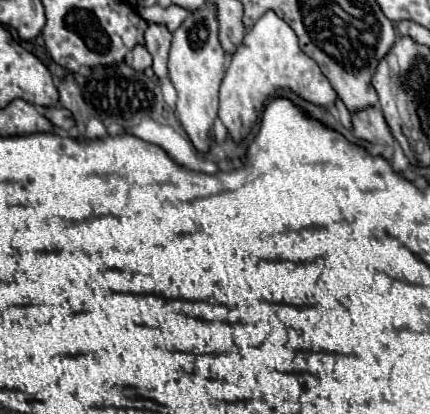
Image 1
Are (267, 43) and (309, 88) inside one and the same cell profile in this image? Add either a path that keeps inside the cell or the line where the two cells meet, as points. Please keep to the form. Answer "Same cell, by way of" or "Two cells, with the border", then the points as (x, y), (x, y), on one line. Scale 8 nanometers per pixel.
Same cell, by way of (290, 64)

